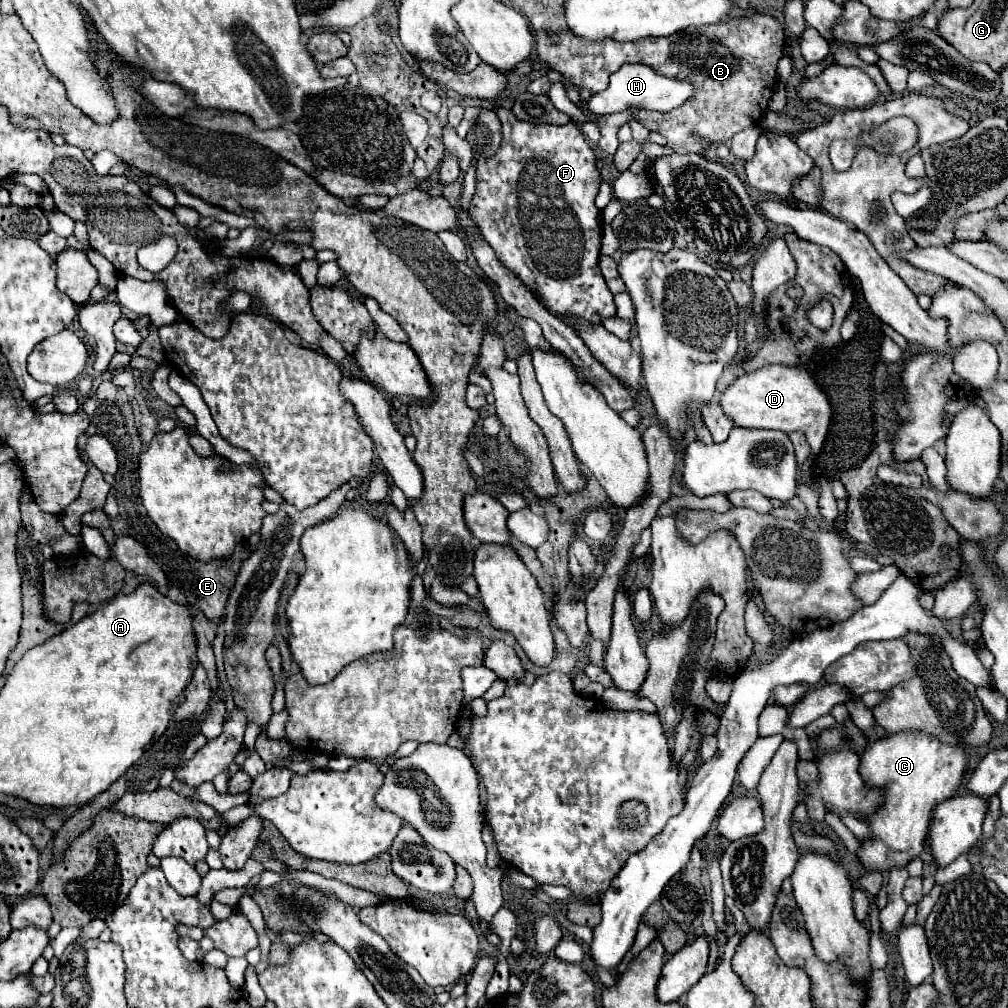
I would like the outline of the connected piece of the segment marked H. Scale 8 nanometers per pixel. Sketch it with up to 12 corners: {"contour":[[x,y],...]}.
{"contour":[[624,64],[588,100],[594,114],[668,112],[694,88],[644,64]]}

